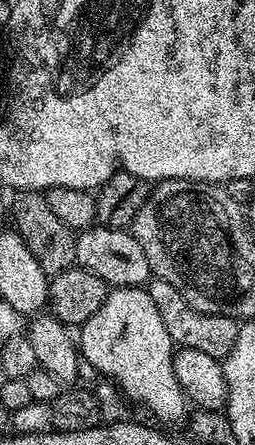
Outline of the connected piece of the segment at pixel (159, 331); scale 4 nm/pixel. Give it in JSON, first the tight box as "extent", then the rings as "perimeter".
{"extent":[79,285,187,422],"perimeter":[[[122,285],[106,292],[105,301],[99,307],[99,311],[95,311],[95,315],[91,315],[91,319],[87,319],[79,329],[79,353],[84,361],[97,369],[98,374],[105,376],[106,373],[125,392],[126,399],[142,405],[154,417],[154,422],[184,422],[187,417],[185,392],[183,387],[179,387],[179,379],[175,379],[174,352],[171,335],[167,335],[167,327],[163,327],[159,311],[153,309],[151,295],[147,291],[139,291],[135,285]]]}

